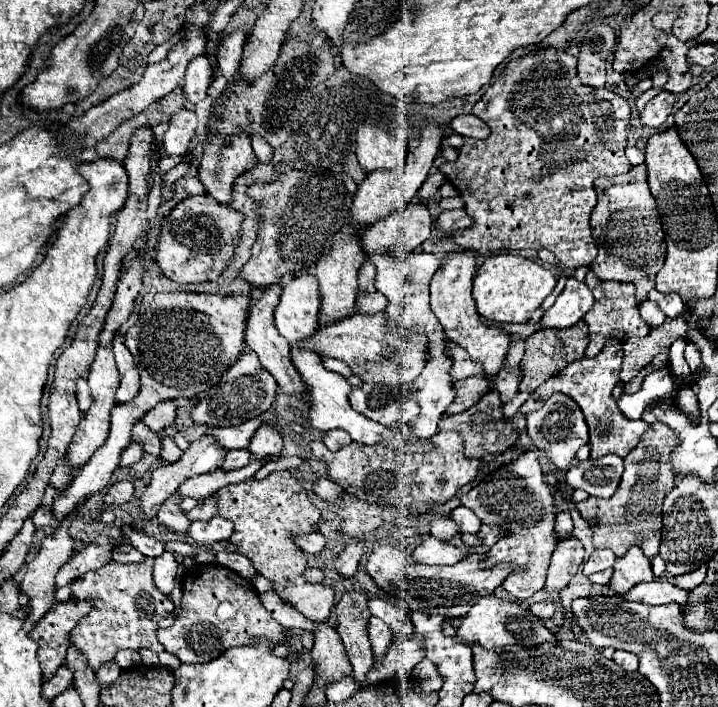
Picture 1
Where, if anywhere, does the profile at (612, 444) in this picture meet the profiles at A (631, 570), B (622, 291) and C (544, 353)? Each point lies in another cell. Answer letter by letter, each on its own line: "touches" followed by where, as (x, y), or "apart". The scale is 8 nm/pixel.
A: apart
B: touches (603, 346)
C: touches (558, 373)

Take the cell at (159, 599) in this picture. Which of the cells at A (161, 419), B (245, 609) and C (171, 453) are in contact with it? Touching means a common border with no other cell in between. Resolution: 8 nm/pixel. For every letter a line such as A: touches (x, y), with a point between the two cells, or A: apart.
A: apart
B: touches (159, 640)
C: apart

